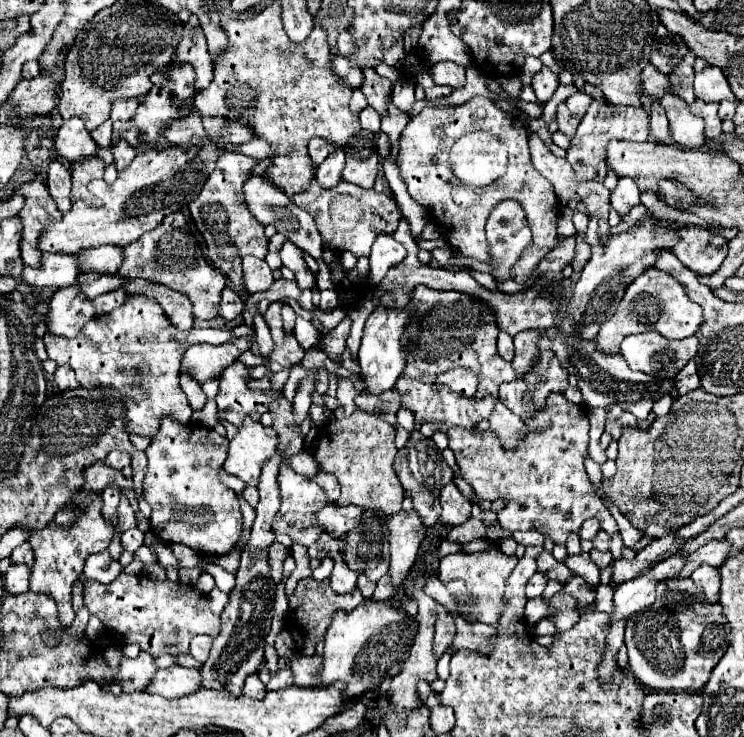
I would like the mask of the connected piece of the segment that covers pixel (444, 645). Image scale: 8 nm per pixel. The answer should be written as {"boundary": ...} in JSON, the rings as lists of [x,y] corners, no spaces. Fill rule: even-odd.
{"boundary":[[[440,607],[438,609],[438,623],[436,623],[436,633],[434,633],[434,657],[436,661],[444,655],[444,651],[448,649],[450,641],[452,641],[452,633],[454,631],[454,619]]]}

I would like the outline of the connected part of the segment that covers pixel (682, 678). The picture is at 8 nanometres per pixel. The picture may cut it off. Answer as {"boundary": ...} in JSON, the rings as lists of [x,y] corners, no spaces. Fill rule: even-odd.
{"boundary":[[[690,579],[680,581],[660,581],[656,587],[654,605],[636,611],[630,615],[626,623],[626,647],[630,657],[630,673],[634,679],[652,691],[698,691],[704,687],[710,671],[716,667],[718,659],[722,659],[728,647],[728,623],[720,603],[700,603],[688,595],[694,591],[694,583]]]}

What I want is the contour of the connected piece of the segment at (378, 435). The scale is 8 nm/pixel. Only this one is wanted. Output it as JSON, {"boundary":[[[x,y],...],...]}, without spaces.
{"boundary":[[[356,409],[348,417],[332,419],[318,427],[318,443],[314,449],[314,459],[324,473],[336,475],[342,493],[336,501],[338,505],[360,505],[368,509],[380,509],[386,515],[402,511],[402,485],[392,467],[396,457],[394,445],[396,431],[392,425],[382,421],[376,413]]]}

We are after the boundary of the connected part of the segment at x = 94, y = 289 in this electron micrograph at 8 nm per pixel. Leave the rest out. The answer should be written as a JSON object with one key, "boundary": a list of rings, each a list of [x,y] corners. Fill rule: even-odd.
{"boundary":[[[116,273],[116,275],[82,275],[82,277],[78,277],[78,281],[76,281],[76,287],[80,287],[80,291],[82,291],[82,295],[86,297],[86,299],[94,299],[94,297],[98,297],[98,295],[102,295],[102,293],[108,293],[108,291],[114,291],[114,289],[118,289],[120,285],[122,285],[122,277]]]}

